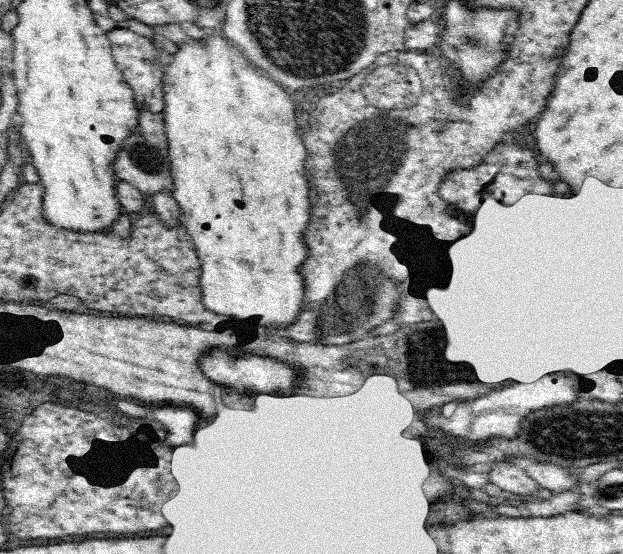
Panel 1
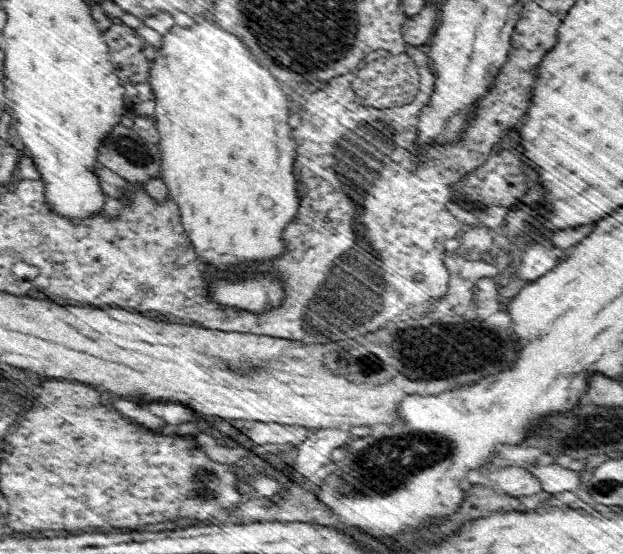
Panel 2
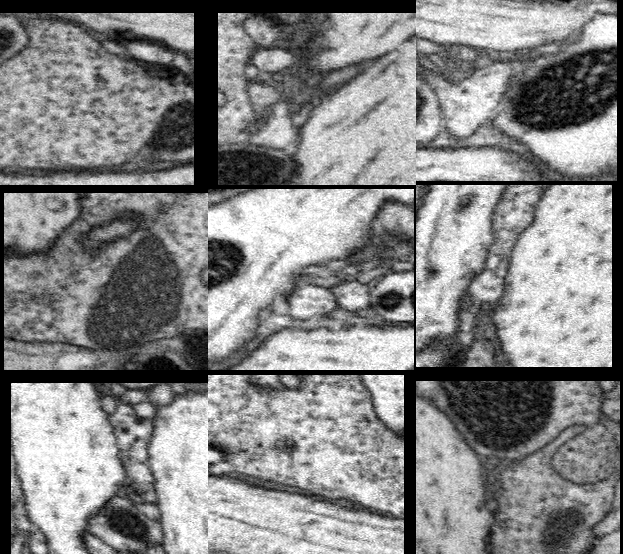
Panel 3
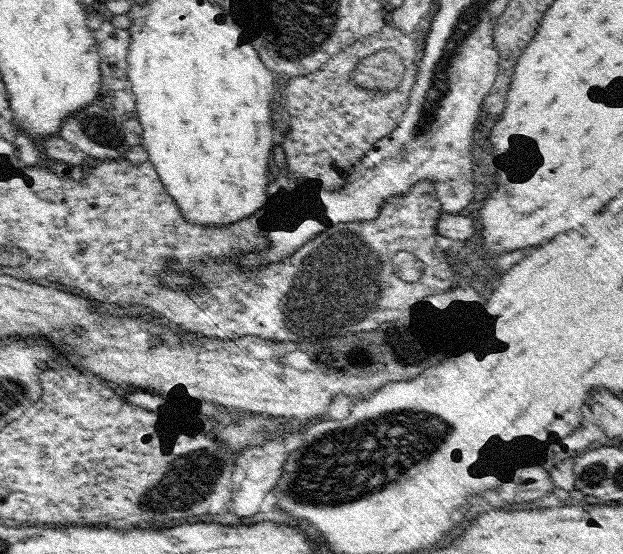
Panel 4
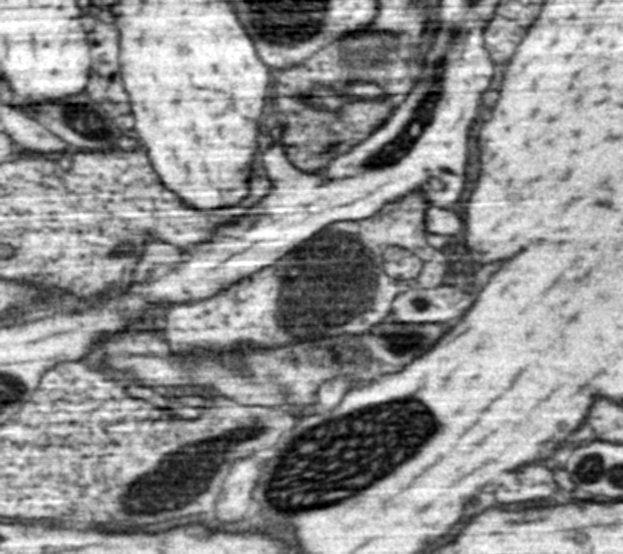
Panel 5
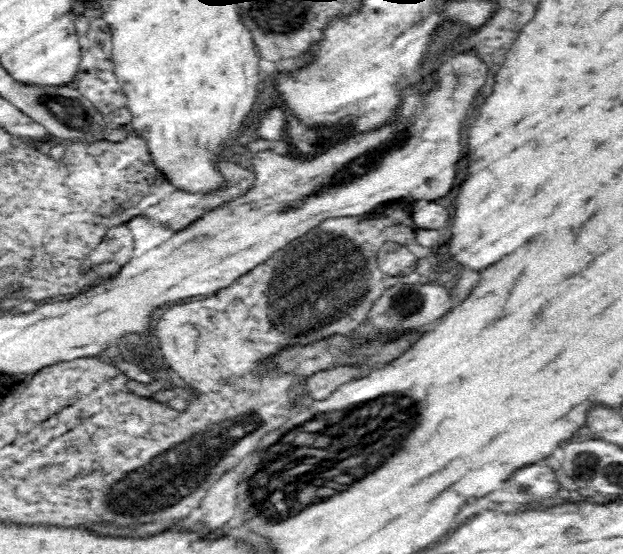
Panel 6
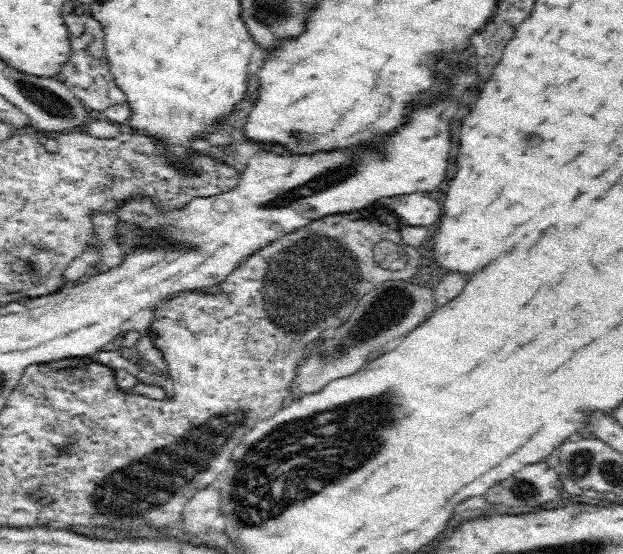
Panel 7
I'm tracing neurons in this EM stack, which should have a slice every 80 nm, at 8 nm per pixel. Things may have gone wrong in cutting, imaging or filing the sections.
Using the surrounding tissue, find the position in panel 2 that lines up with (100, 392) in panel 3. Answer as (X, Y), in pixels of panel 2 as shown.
(89, 9)

